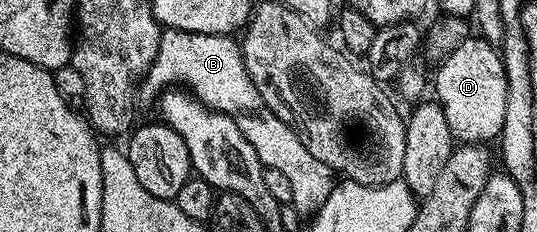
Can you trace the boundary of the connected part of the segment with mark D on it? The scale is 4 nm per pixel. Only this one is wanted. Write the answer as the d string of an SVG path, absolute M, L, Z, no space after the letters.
M473 35L464 40L448 58L439 65L437 73L436 100L445 112L447 126L454 138L461 143L490 143L496 142L504 134L504 113L511 108L507 105L507 79L505 78L505 62L502 56L487 41Z

